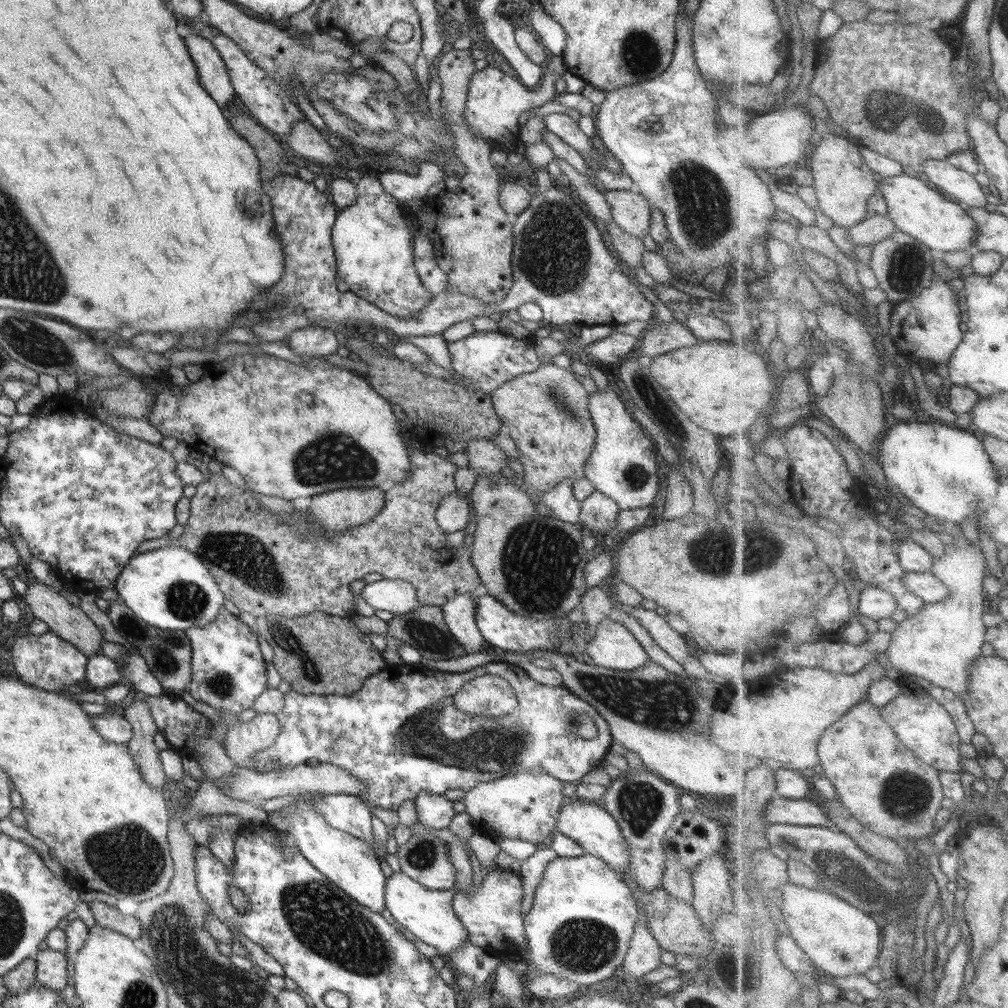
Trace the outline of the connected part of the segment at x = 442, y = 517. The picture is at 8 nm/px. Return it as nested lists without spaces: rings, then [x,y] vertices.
[[[458,491],[444,496],[440,506],[436,508],[435,519],[440,528],[450,534],[456,530],[464,530],[470,522],[470,502]]]

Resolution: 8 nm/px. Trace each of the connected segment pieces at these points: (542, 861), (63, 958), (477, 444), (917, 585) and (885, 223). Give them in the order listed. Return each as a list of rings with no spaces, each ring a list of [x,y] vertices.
[[[547,846],[546,848],[537,849],[530,858],[522,861],[519,872],[522,885],[524,885],[524,898],[522,898],[522,906],[520,906],[522,915],[528,914],[528,911],[532,908],[534,892],[540,886],[542,878],[544,878],[546,866],[556,857],[556,852]]]
[[[47,948],[38,950],[34,956],[36,964],[36,982],[40,986],[46,986],[50,990],[61,992],[68,985],[68,962],[67,956],[57,950]]]
[[[488,439],[466,442],[464,452],[469,457],[468,468],[474,470],[477,476],[484,477],[500,473],[510,464],[508,454],[502,451],[494,441]]]
[[[907,572],[904,583],[908,589],[912,589],[916,595],[920,595],[927,604],[944,602],[950,596],[950,587],[936,575],[930,572]]]
[[[890,215],[874,216],[864,220],[859,226],[848,229],[856,245],[873,245],[892,237],[899,232],[896,222]]]

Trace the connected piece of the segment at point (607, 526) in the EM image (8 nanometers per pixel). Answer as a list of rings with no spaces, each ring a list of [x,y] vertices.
[[[595,490],[587,500],[581,502],[578,525],[581,528],[588,528],[598,537],[603,537],[606,532],[616,528],[618,512],[618,503]]]

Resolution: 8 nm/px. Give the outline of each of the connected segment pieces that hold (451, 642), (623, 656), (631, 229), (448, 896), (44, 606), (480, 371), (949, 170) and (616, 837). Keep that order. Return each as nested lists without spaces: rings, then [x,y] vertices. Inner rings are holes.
[[[419,605],[412,612],[396,614],[388,622],[388,638],[398,638],[400,642],[409,644],[420,651],[426,660],[452,660],[467,654],[466,649],[456,641],[446,626],[443,610],[439,606]]]
[[[606,618],[594,629],[585,656],[598,666],[612,670],[642,668],[648,659],[646,649],[623,624]]]
[[[606,190],[604,192],[605,200],[610,206],[613,222],[627,234],[634,236],[635,238],[644,239],[649,234],[651,228],[651,213],[653,207],[650,202],[638,192],[633,190]]]
[[[393,871],[387,878],[384,888],[385,907],[394,916],[396,925],[413,940],[422,940],[437,948],[440,956],[452,955],[468,942],[468,929],[456,917],[452,906],[456,889],[430,890],[419,882],[412,880],[404,872]]]
[[[37,580],[30,581],[26,593],[22,595],[22,598],[30,606],[32,614],[44,621],[54,634],[63,638],[66,642],[71,642],[80,652],[86,654],[86,656],[101,653],[100,644],[105,639],[102,637],[100,628],[94,624],[79,606],[71,604],[64,596],[60,595],[57,586],[50,587]]]
[[[483,332],[472,334],[458,342],[448,342],[452,368],[462,374],[458,383],[474,389],[482,389],[489,395],[493,390],[500,388],[507,380],[512,380],[520,374],[535,371],[540,365],[532,336],[517,340],[504,332]]]
[[[928,160],[921,170],[950,199],[968,208],[988,206],[989,192],[976,180],[975,174],[954,166],[950,160]]]
[[[574,798],[558,809],[555,818],[557,833],[564,834],[575,840],[584,849],[585,853],[606,861],[618,874],[629,871],[630,850],[628,850],[628,842],[622,836],[616,820],[601,804]]]

